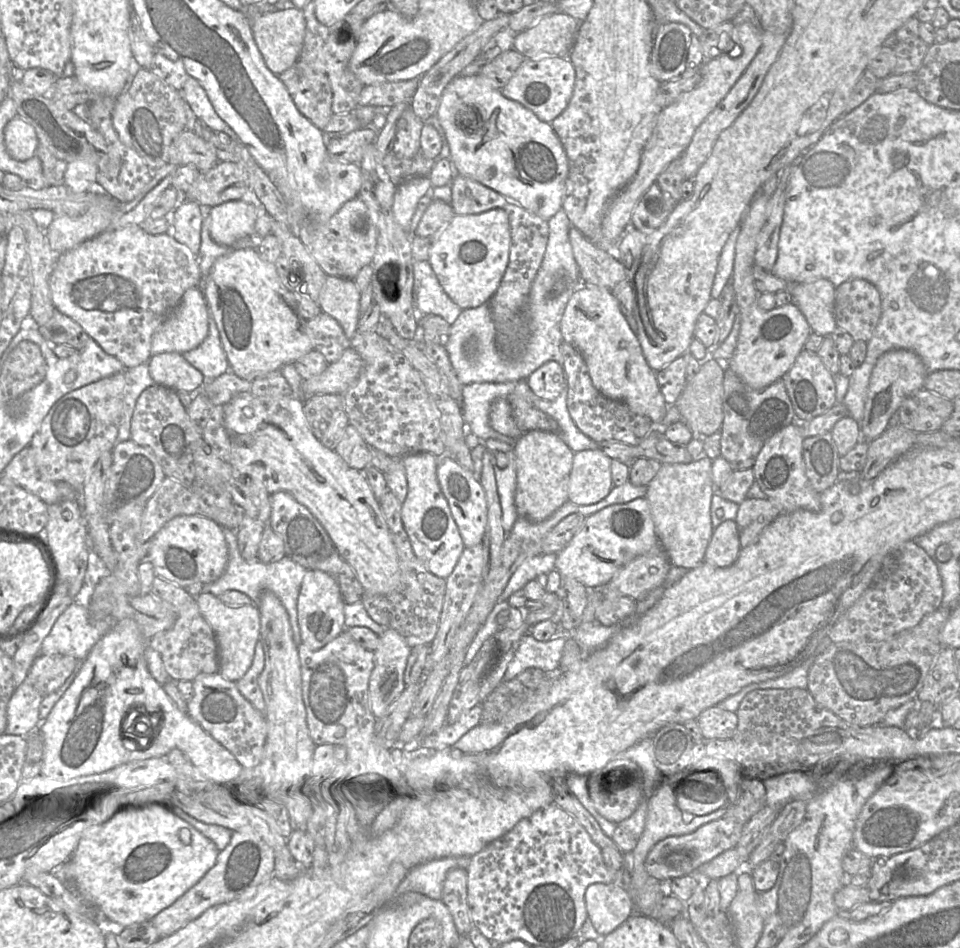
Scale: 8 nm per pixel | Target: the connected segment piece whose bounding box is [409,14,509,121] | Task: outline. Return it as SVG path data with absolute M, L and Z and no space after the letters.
M499 14L495 19L484 21L475 32L460 40L426 74L420 77L419 86L409 103L419 118L426 121L433 117L440 104L442 93L448 83L459 76L470 63L481 57L482 48L495 34L507 28L508 22L509 14Z

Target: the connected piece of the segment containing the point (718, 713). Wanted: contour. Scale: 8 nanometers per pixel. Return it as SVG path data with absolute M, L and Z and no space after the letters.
M720 705L706 708L696 720L704 740L732 739L738 723L736 712Z

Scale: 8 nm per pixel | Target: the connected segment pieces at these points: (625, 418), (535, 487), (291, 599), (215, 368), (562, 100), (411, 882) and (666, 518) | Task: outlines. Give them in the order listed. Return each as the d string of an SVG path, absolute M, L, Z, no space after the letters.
M562 340L560 352L567 384L567 408L582 433L596 443L617 440L636 446L655 428L647 416L634 413L625 403L607 398L595 388L583 355L575 346Z
M529 430L515 439L515 506L519 518L540 522L568 500L568 482L574 452L555 432Z
M223 528L223 532L228 544L228 563L221 577L213 583L208 584L204 588L204 592L220 596L225 592L234 590L248 595L255 603L259 601L263 590L273 592L288 613L295 644L297 646L300 645L302 643L302 637L298 621L297 602L307 569L287 555L280 561L274 563L264 563L259 559L247 561L241 555L235 532L230 528Z
M210 316L208 334L195 349L183 353L185 360L199 370L205 381L211 381L230 371L230 365L223 350L215 322Z
M568 57L525 59L501 93L532 111L539 120L551 123L567 107L574 91L575 79L575 68Z
M447 857L424 862L408 873L397 888L397 896L415 892L441 900L447 874L454 868L466 869L469 863L470 857Z
M702 456L690 463L662 464L647 486L646 498L655 523L659 545L672 566L692 569L705 561L714 528L711 500L717 492L712 481L712 459Z

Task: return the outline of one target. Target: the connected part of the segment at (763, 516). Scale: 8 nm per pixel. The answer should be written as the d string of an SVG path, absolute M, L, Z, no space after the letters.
M747 498L741 502L735 518L741 547L755 543L780 514L780 509L769 499Z

